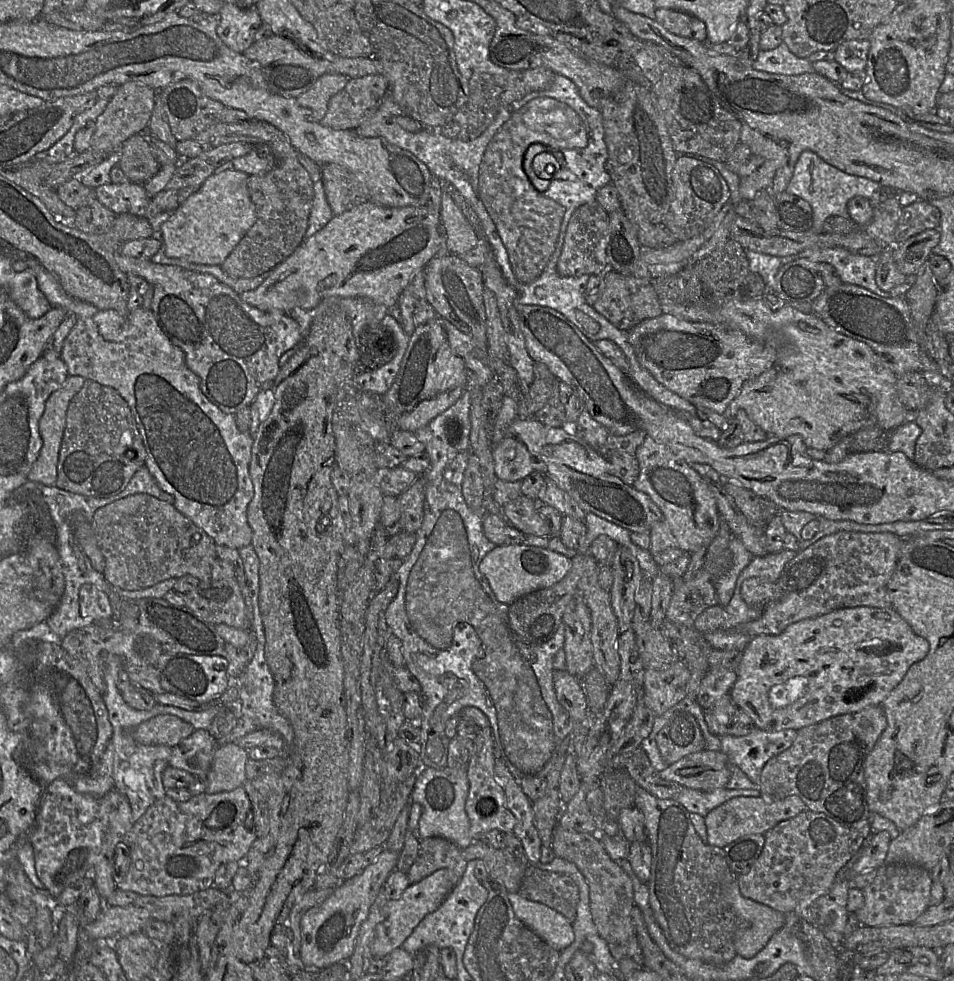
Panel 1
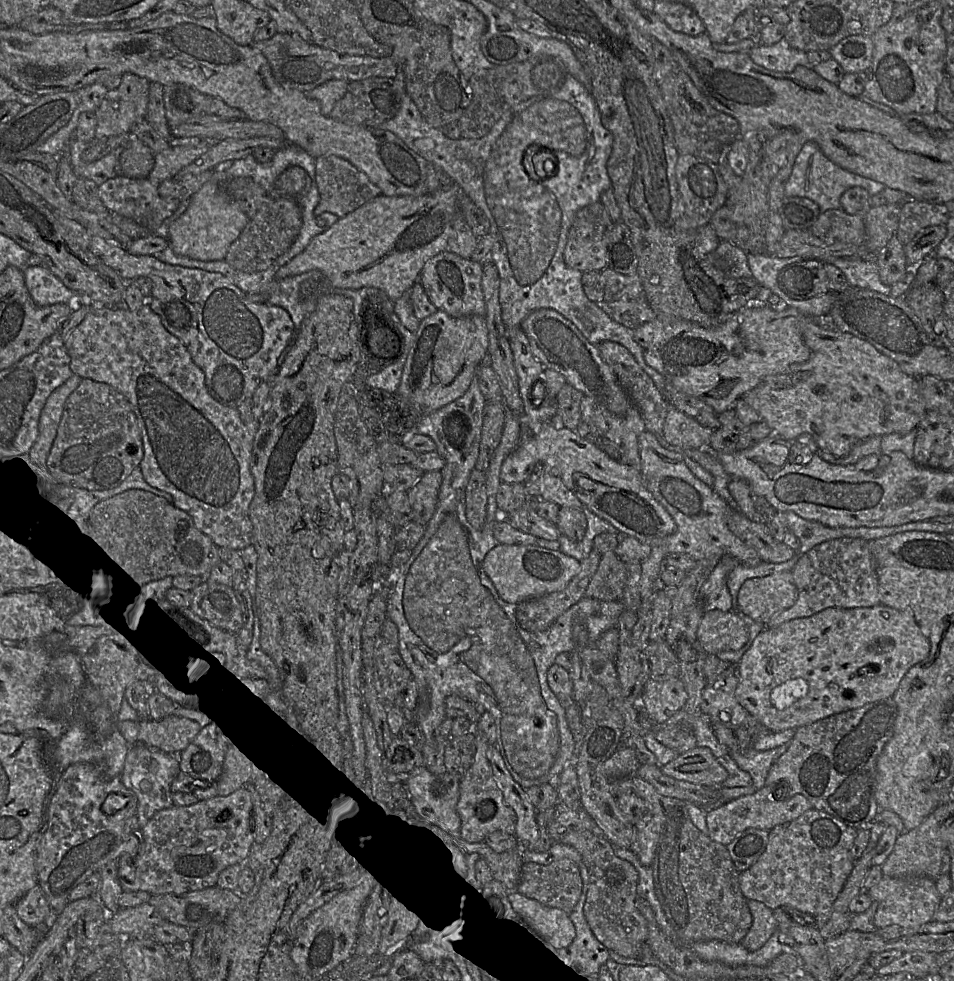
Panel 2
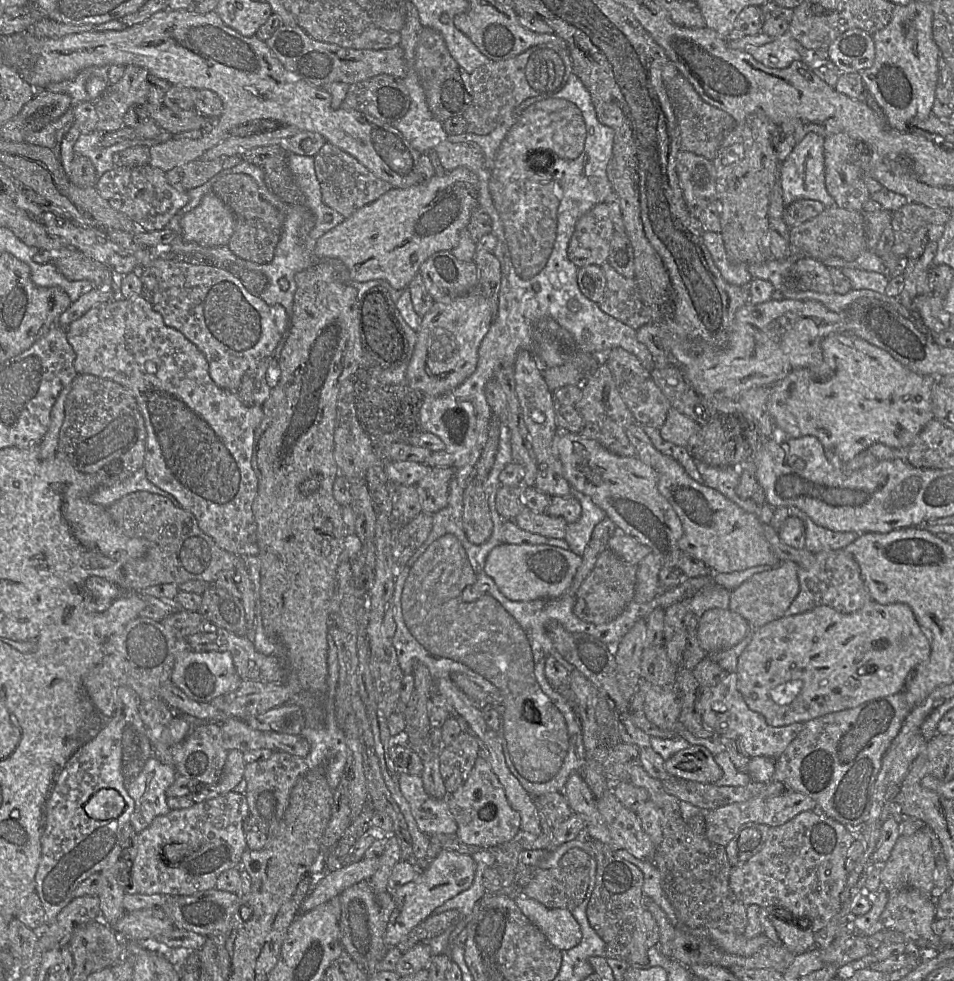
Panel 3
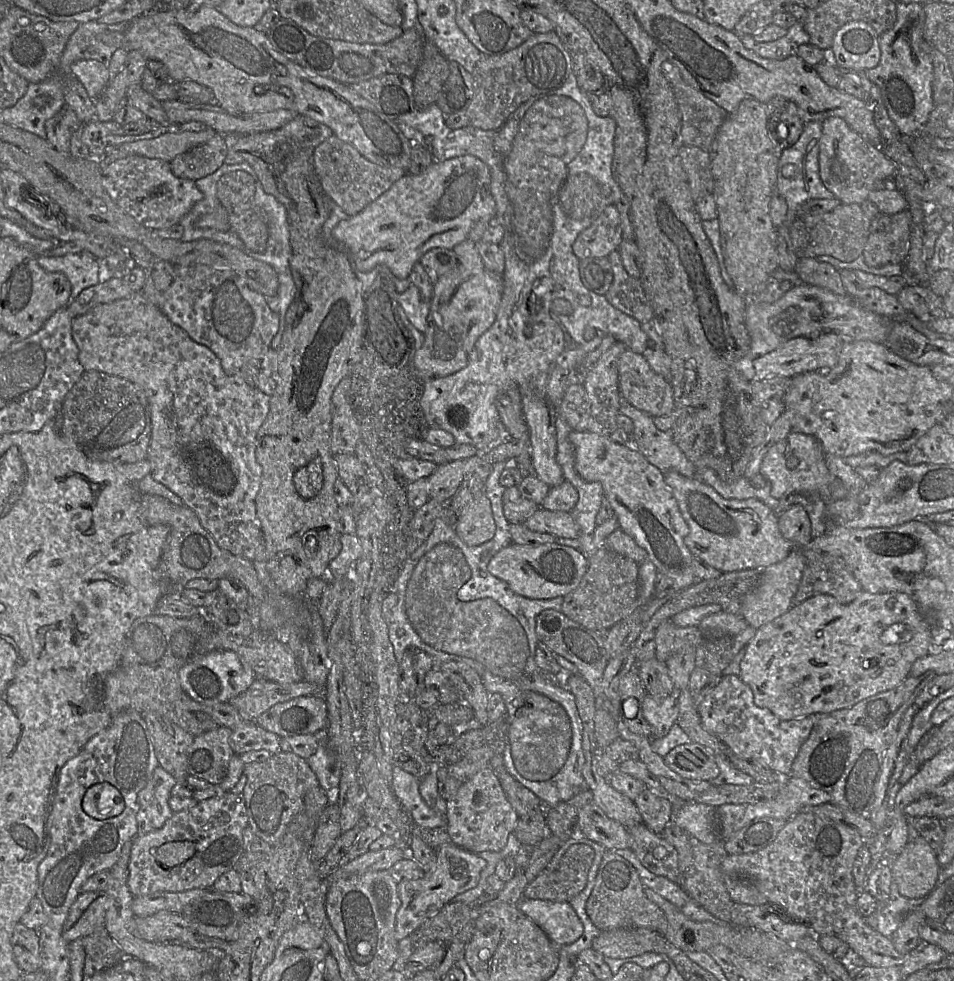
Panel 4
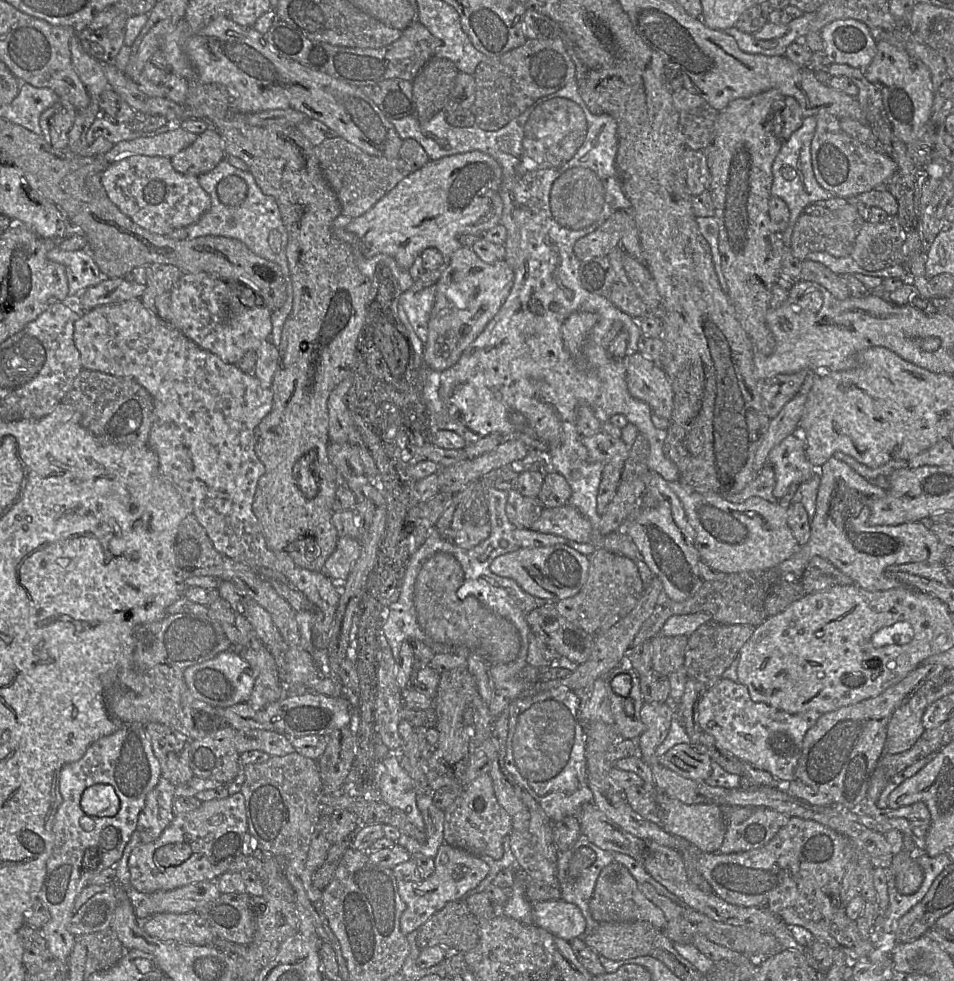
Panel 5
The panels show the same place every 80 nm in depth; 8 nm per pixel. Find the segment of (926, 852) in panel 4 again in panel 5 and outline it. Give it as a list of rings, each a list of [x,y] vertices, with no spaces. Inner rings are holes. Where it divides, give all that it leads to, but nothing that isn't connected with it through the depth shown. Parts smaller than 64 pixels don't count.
[[[906,850],[894,855],[889,870],[895,876],[897,890],[904,895],[914,894],[924,879],[924,872],[916,860],[916,854]]]

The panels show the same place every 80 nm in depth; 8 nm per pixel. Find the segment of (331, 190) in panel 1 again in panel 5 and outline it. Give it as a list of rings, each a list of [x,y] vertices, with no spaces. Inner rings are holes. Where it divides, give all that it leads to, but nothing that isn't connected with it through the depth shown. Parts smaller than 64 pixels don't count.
[[[340,136],[327,139],[316,146],[316,154],[323,176],[340,202],[341,213],[351,218],[366,213],[411,173],[410,167],[400,157],[388,159],[369,155]]]

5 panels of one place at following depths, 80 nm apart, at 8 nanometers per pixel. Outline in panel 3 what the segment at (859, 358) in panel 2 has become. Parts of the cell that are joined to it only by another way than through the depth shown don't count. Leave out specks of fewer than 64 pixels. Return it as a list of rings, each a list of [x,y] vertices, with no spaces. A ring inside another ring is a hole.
[[[848,333],[830,334],[825,337],[821,343],[823,360],[817,366],[800,368],[790,372],[784,379],[771,385],[771,392],[767,402],[767,408],[772,417],[775,427],[778,428],[787,438],[799,438],[803,436],[815,436],[823,445],[825,450],[833,452],[843,463],[850,461],[860,452],[868,449],[876,443],[882,443],[892,448],[909,447],[921,432],[924,426],[934,419],[931,391],[934,381],[938,378],[932,378],[912,372],[895,360],[888,352],[878,348],[864,339]]]

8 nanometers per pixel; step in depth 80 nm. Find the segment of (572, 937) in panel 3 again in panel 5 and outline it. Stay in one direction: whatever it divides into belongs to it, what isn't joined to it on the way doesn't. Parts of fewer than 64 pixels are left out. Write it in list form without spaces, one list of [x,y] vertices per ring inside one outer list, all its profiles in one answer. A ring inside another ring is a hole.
[[[564,900],[533,903],[532,921],[568,942],[579,938],[586,930],[586,920],[579,907]]]

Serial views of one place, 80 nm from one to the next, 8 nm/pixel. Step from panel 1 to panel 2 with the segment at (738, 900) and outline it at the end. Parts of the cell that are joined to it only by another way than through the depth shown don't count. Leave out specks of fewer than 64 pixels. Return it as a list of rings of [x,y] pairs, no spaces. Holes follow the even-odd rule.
[[[747,900],[752,915],[752,925],[740,944],[748,951],[760,949],[773,935],[777,928],[777,921],[771,909],[764,904]]]

